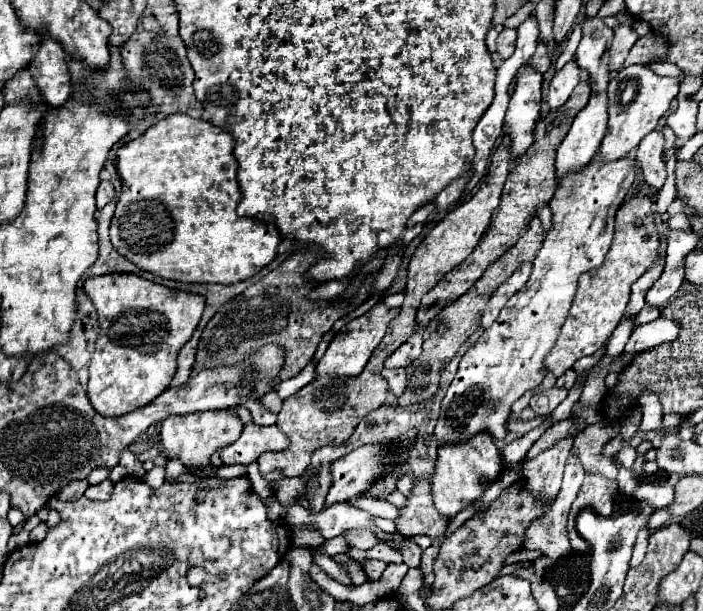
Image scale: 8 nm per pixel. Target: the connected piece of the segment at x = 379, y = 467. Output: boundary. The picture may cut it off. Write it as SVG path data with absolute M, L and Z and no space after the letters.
M366 444L330 464L332 486L326 494L324 508L338 502L348 502L352 496L366 490L390 464L392 456L382 444Z

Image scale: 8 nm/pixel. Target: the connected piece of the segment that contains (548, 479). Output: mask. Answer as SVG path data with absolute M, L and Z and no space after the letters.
M566 438L522 466L526 488L530 490L530 494L534 494L542 502L556 498L562 484L562 472L570 448L572 448L572 438Z

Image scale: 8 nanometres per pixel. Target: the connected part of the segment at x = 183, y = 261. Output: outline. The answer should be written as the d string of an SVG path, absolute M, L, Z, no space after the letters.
M188 114L168 116L150 126L140 138L118 148L116 168L124 184L110 224L110 240L116 252L160 278L198 284L234 284L272 262L280 244L278 228L258 218L236 216L240 188L236 182L238 162L232 150L234 138L230 132Z

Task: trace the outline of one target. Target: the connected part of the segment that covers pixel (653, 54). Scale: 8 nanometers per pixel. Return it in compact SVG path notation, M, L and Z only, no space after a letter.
M648 34L644 38L638 38L638 44L632 46L624 66L628 64L650 64L658 58L666 56L666 42L658 34Z

